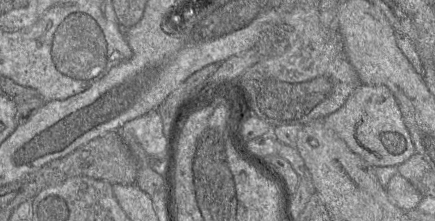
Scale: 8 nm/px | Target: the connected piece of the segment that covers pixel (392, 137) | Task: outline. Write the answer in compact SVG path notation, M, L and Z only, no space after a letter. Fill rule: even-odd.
M361 84L341 108L323 121L351 151L372 167L398 166L417 153L398 103L386 86Z

